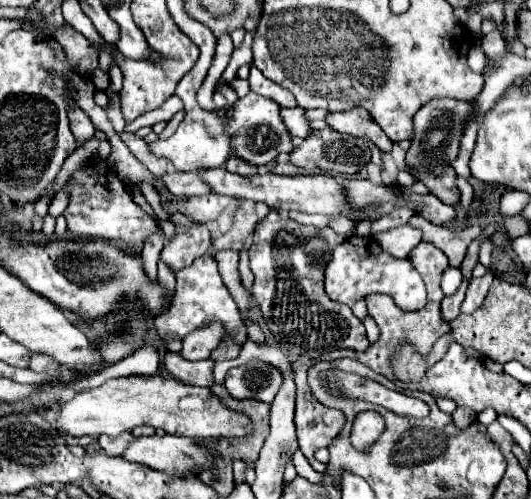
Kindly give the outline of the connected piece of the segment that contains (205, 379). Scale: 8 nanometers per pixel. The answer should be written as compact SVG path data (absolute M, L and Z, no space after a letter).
M167 352L165 358L163 358L163 366L179 382L197 384L197 386L211 386L213 384L213 378L211 378L213 360L189 362L189 360L183 360L175 352Z

